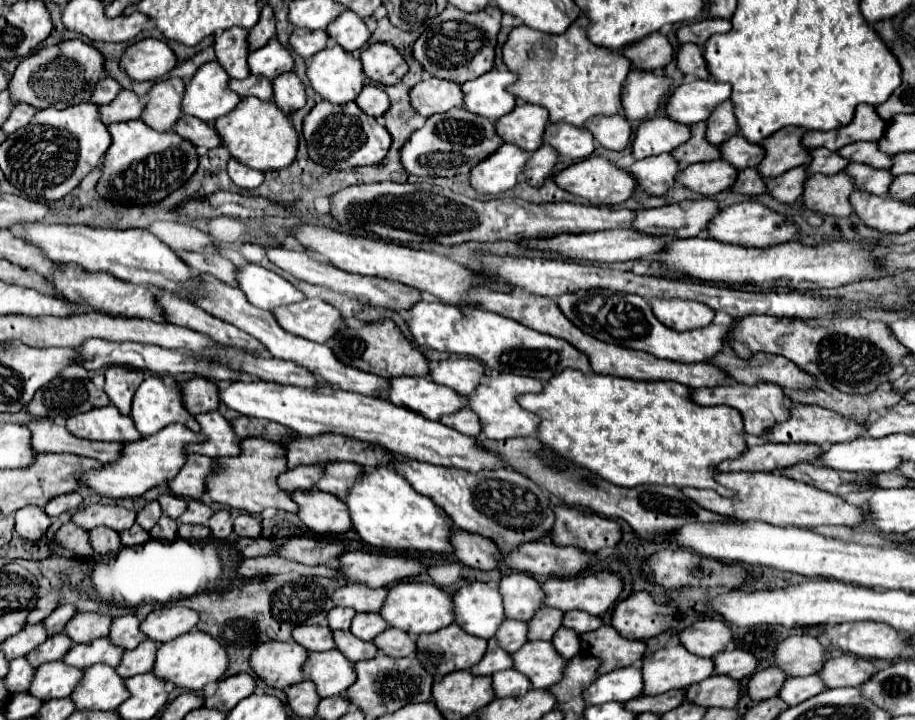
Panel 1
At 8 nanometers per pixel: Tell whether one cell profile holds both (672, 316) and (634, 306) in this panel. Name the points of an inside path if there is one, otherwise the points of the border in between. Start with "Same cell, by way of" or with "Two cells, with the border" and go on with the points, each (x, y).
Two cells, with the border (649, 300), (654, 315), (670, 329), (684, 332), (704, 328), (712, 324)

